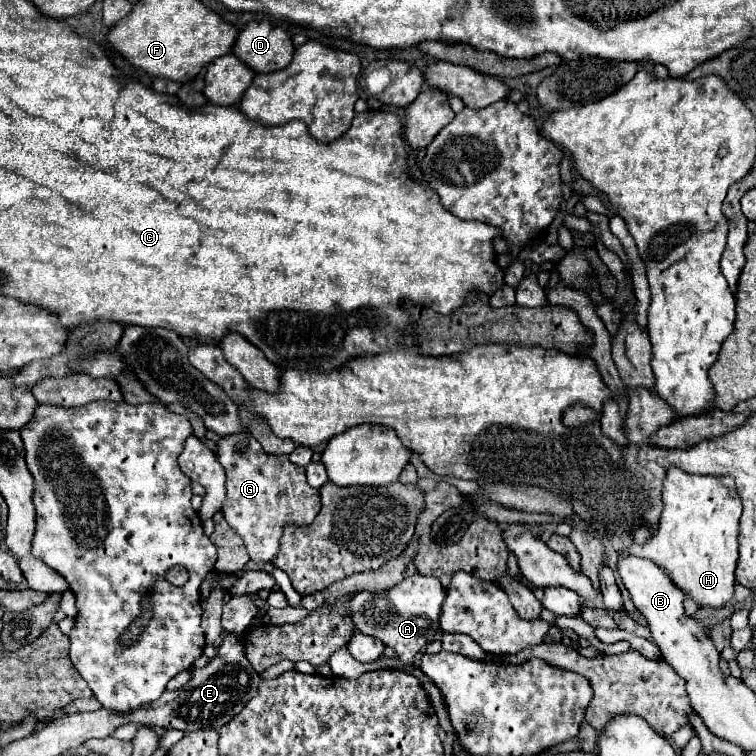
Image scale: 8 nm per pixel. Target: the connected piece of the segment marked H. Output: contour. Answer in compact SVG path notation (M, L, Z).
M671 466L663 482L663 514L659 528L647 544L629 546L629 554L653 560L659 568L665 570L665 574L677 584L677 588L681 588L685 596L695 598L701 608L719 610L725 602L729 602L729 598L733 598L735 566L739 558L739 518L741 498L737 494L733 476L697 476L687 474L677 466Z

